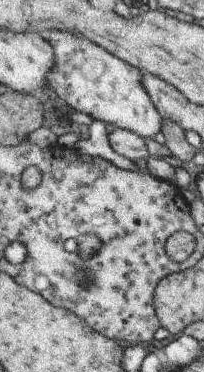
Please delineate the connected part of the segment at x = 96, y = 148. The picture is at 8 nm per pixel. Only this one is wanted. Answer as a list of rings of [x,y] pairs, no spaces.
[[[94,119],[89,125],[89,139],[78,140],[74,148],[78,153],[87,156],[100,156],[108,161],[112,161],[114,165],[118,165],[121,169],[136,171],[138,173],[149,174],[148,168],[141,170],[135,166],[132,159],[127,158],[122,154],[118,154],[110,145],[108,133],[106,132],[106,122],[99,119]]]

